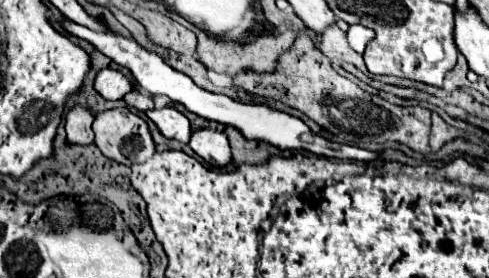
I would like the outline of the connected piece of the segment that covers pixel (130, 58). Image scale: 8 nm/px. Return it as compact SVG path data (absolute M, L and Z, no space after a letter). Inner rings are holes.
M62 20L60 26L68 34L90 42L96 50L100 50L104 56L108 56L118 66L128 68L132 72L132 76L136 78L136 82L148 94L152 94L152 96L156 96L156 94L168 96L172 102L184 104L190 112L194 112L194 114L198 114L198 116L202 116L206 120L214 120L214 122L220 122L220 124L226 124L226 126L234 126L248 140L262 140L262 142L274 144L274 146L278 146L282 150L288 150L288 148L290 150L306 150L306 152L312 152L316 156L324 156L324 158L340 158L340 160L356 160L356 162L372 162L376 158L376 154L370 152L370 150L362 150L362 148L348 146L348 144L336 144L336 142L326 140L320 134L314 134L300 118L294 118L294 116L288 116L284 112L272 110L272 108L268 108L264 104L246 104L246 102L232 100L232 98L228 98L224 94L208 92L208 90L196 86L186 74L176 72L172 66L168 66L156 52L150 52L150 50L142 48L132 38L124 38L124 36L114 34L114 32L96 32L96 30L90 30L86 26L74 24L70 20Z

